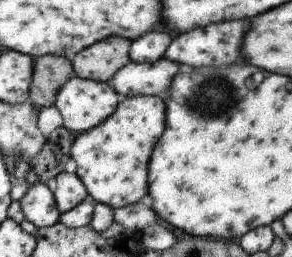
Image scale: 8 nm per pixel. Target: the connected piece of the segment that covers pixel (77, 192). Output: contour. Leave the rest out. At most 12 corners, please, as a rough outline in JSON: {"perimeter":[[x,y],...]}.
{"perimeter":[[59,172],[52,196],[60,214],[88,199],[76,173]]}

